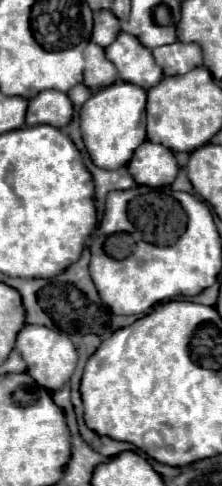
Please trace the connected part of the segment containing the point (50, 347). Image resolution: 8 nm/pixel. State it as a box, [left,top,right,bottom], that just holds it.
[16,324,78,392]

